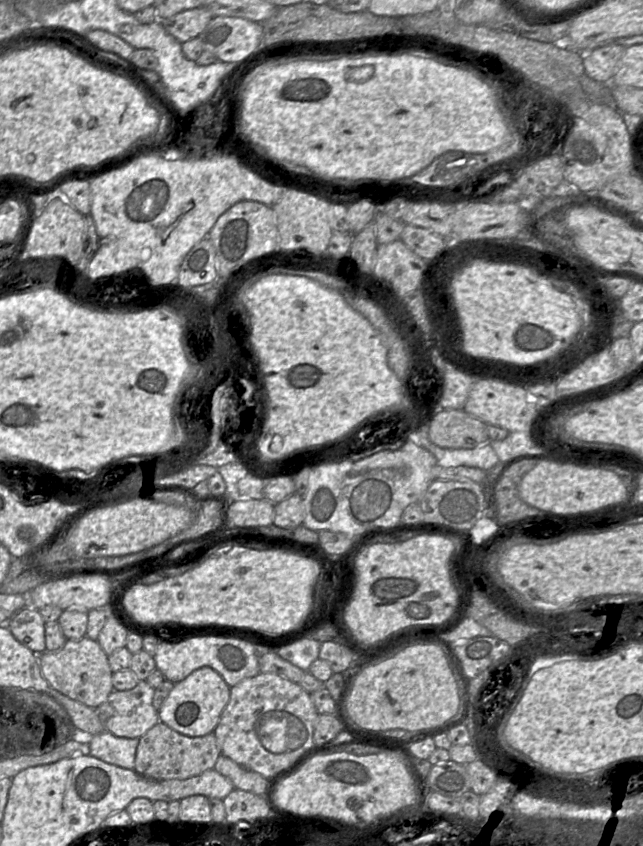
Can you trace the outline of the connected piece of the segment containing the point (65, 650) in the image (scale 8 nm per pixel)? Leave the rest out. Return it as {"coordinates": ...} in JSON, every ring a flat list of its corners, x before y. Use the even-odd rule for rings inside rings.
{"coordinates":[[87,636,79,640,67,640,60,650,45,651,38,656,42,675,49,685,88,707,98,708,114,691,113,671,109,665,108,655,97,640,92,640]]}

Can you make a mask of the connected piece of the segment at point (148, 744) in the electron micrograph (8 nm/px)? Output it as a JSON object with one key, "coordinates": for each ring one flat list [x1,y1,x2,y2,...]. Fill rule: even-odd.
{"coordinates":[[158,722,139,738,134,770,141,776,154,780,187,779,213,769,219,756,220,749,213,732,189,737]]}

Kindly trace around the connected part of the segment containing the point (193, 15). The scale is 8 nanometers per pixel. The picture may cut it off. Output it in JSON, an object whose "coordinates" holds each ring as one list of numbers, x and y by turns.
{"coordinates":[[199,7,182,11,160,21,170,35,180,43,184,43,198,37,212,19,212,13,208,9]]}

